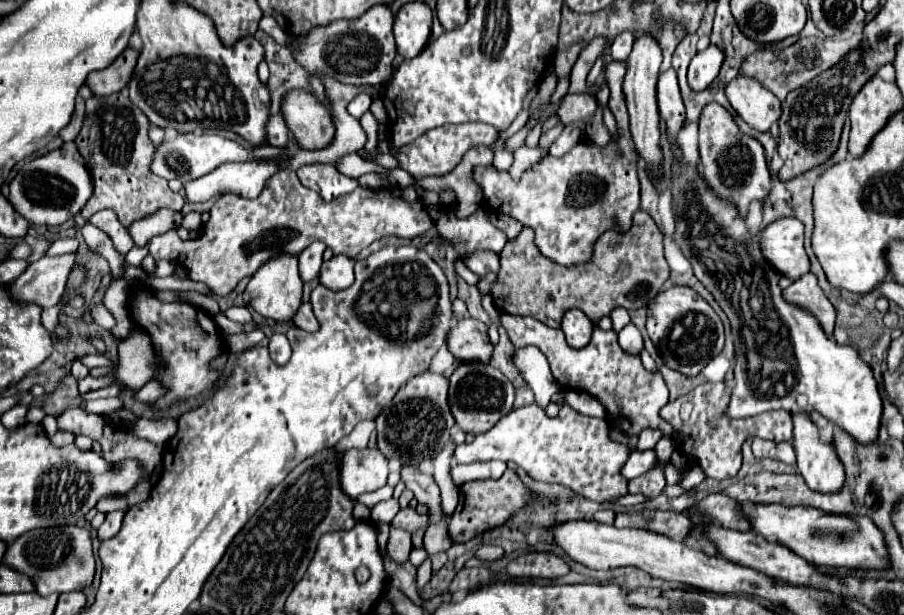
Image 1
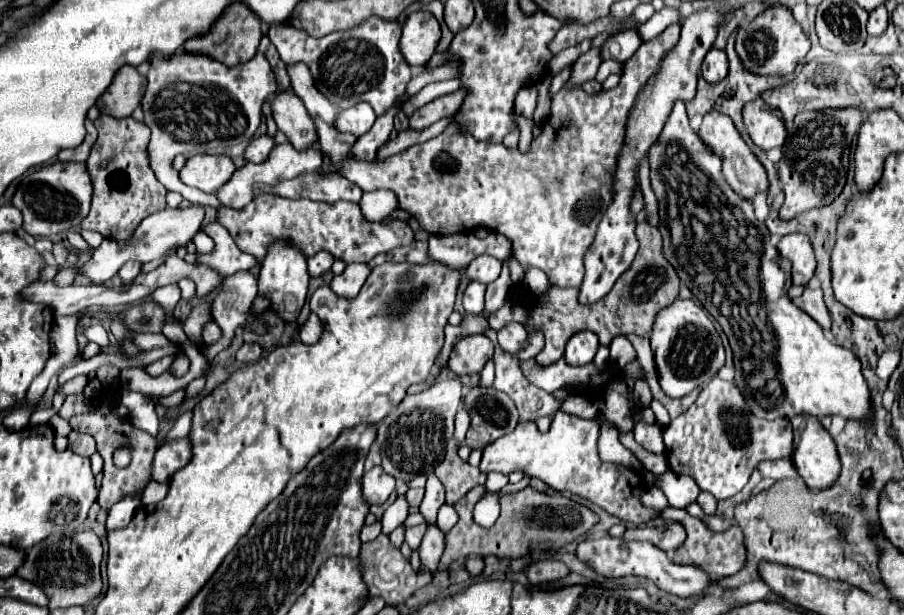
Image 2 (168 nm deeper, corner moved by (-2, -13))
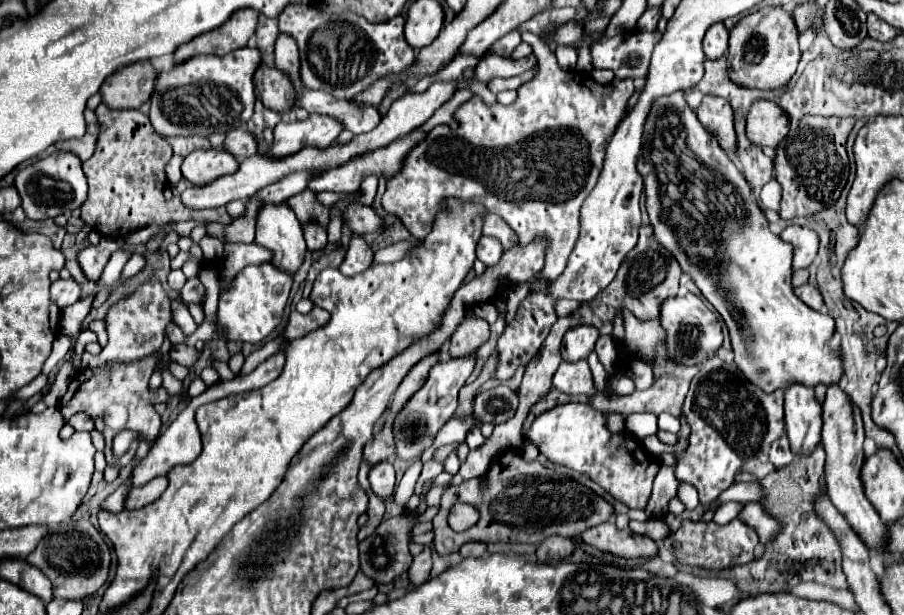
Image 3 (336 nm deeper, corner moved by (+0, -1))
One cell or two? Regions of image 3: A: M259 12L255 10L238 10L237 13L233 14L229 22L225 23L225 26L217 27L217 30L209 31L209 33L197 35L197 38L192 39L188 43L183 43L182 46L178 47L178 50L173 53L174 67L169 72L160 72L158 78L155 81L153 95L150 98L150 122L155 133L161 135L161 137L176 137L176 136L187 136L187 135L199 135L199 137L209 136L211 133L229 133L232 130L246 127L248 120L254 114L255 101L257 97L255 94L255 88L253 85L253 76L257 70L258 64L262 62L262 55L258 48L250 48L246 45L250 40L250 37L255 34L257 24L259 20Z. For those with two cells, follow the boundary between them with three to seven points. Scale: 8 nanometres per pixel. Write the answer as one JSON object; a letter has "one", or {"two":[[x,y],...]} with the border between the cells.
{"A":{"two":[[246,47],[238,48],[223,55],[198,54],[174,66]]}}

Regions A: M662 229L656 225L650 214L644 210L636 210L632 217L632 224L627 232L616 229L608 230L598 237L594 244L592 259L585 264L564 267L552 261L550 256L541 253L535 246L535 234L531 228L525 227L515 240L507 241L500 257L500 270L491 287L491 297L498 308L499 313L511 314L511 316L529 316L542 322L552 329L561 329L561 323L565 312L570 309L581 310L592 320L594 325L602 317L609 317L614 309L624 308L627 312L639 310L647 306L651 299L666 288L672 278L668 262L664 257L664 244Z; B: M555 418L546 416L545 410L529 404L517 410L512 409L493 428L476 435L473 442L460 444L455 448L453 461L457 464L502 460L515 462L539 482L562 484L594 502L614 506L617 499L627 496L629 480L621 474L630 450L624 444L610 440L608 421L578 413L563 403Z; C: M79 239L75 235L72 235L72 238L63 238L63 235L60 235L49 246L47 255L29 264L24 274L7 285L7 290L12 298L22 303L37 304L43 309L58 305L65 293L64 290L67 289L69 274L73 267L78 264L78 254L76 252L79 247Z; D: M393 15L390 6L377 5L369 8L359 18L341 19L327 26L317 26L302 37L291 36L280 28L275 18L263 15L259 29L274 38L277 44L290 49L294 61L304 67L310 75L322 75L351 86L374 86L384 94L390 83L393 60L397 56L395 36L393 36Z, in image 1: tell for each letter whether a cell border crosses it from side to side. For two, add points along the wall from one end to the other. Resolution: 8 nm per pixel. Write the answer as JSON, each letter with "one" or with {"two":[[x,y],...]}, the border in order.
{"A":"one","B":"one","C":{"two":[[75,252],[61,254],[47,255]]},"D":"one"}

